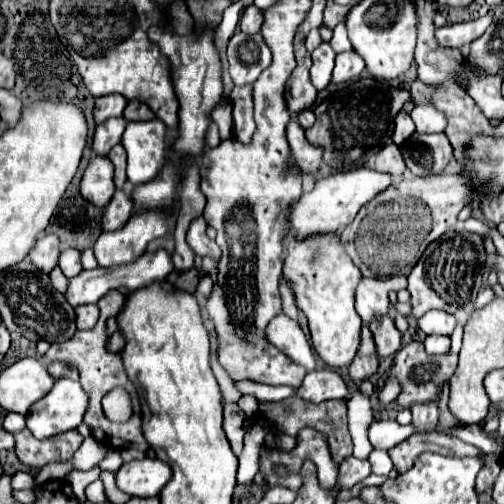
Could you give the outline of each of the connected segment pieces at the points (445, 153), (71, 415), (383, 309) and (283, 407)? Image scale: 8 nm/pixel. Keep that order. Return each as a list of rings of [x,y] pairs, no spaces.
[[[413,134],[403,146],[401,154],[411,174],[429,176],[441,174],[453,160],[453,146],[449,138],[441,134]]]
[[[59,378],[51,392],[29,408],[27,428],[39,440],[75,430],[83,422],[85,408],[87,394],[81,384],[69,378]]]
[[[405,276],[391,278],[363,278],[355,292],[355,310],[363,318],[363,322],[371,322],[377,316],[387,314],[389,308],[389,292],[399,292],[407,286]]]
[[[291,396],[291,398],[285,398],[281,402],[259,402],[259,410],[277,430],[287,432],[289,436],[295,436],[305,426],[311,426],[319,432],[325,432],[331,454],[333,454],[337,464],[345,456],[351,456],[351,452],[353,452],[353,442],[351,442],[351,436],[347,430],[347,404],[345,404],[345,400],[327,400],[321,404],[311,404],[311,402],[301,400],[299,396]]]

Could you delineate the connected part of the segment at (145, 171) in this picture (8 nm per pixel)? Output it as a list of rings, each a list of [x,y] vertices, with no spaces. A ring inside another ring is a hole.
[[[161,120],[127,122],[121,136],[127,152],[127,178],[131,184],[153,180],[165,164],[165,124]]]

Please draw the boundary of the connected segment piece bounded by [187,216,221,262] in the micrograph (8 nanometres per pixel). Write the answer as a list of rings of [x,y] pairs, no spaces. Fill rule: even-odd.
[[[203,216],[195,218],[195,220],[191,222],[189,232],[187,232],[187,244],[189,244],[189,248],[191,248],[197,256],[209,256],[209,258],[213,258],[215,262],[219,262],[221,250],[219,250],[219,246],[217,246],[213,240],[207,238],[205,228],[207,228],[205,218],[203,218]]]

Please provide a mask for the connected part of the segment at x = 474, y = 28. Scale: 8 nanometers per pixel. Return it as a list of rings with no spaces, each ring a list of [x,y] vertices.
[[[483,16],[479,20],[471,20],[471,22],[461,22],[461,24],[451,24],[451,26],[443,26],[435,30],[435,38],[439,40],[439,44],[443,46],[451,46],[451,48],[463,48],[467,44],[471,44],[473,40],[477,40],[491,24],[493,16]]]

